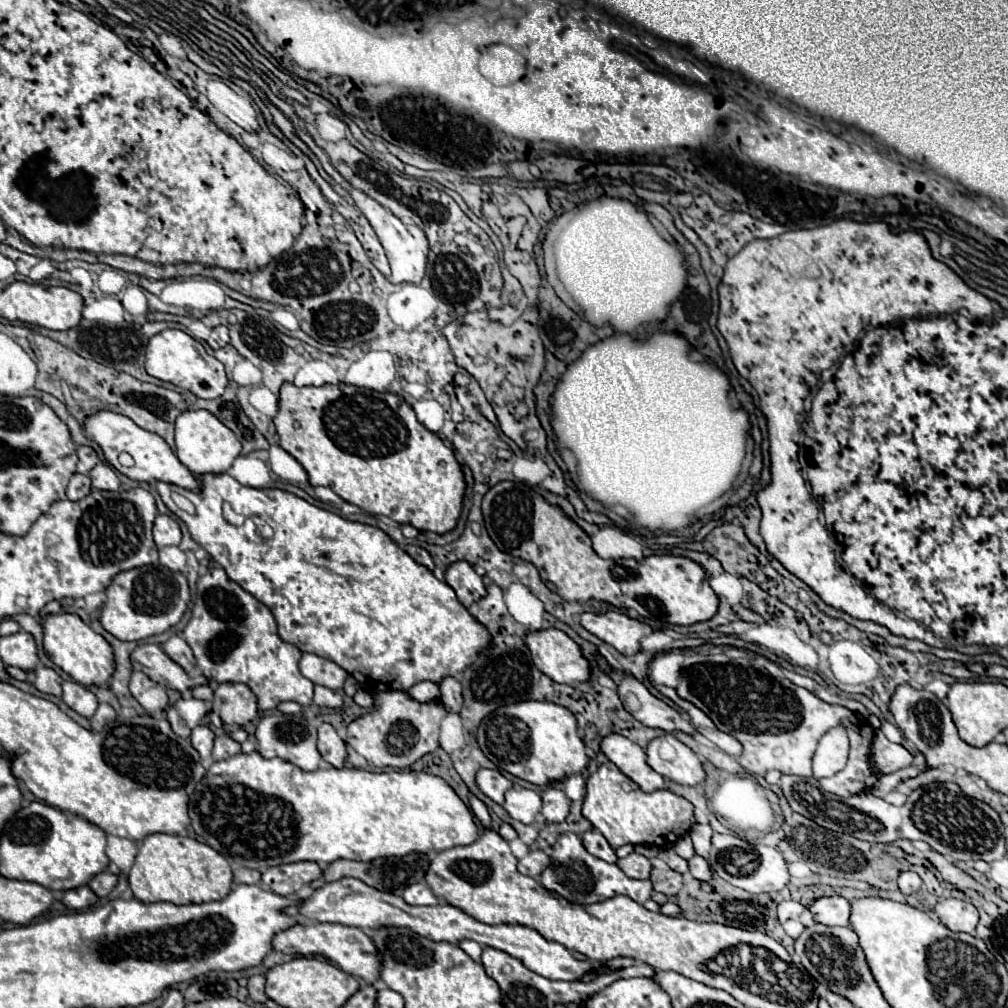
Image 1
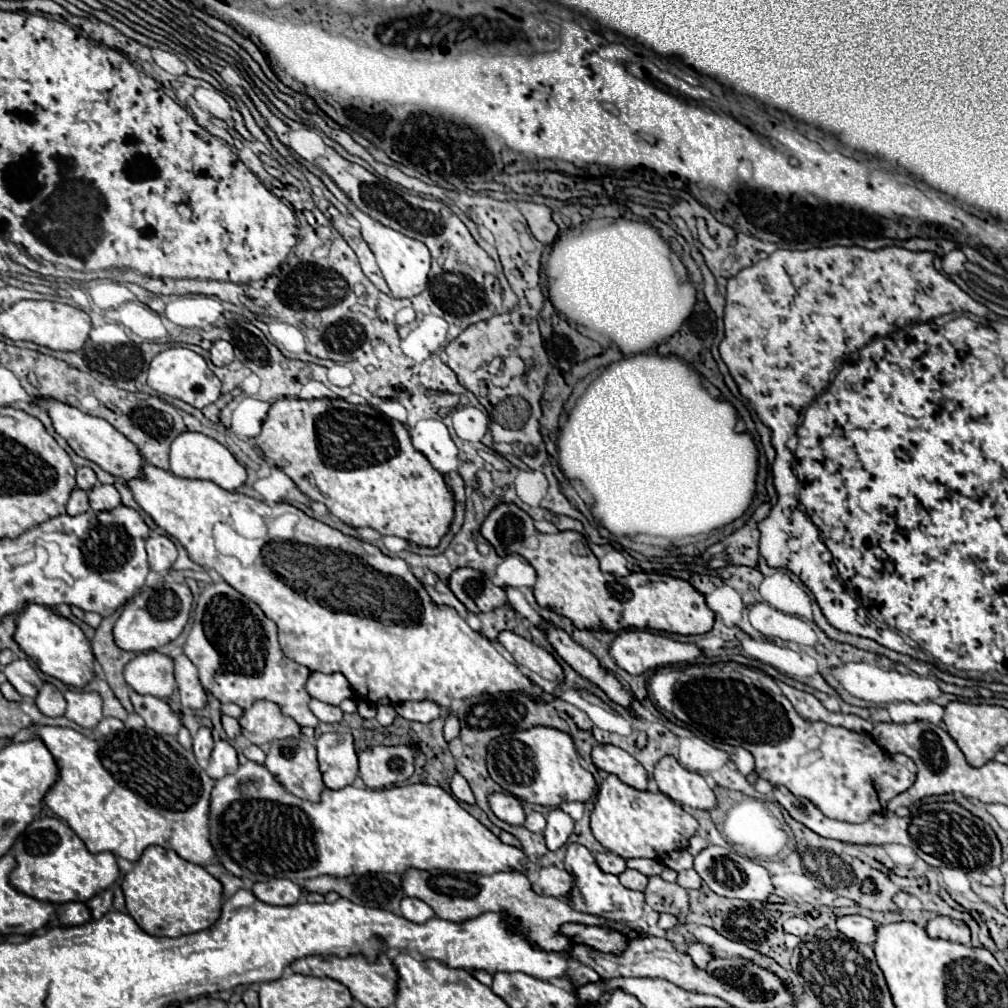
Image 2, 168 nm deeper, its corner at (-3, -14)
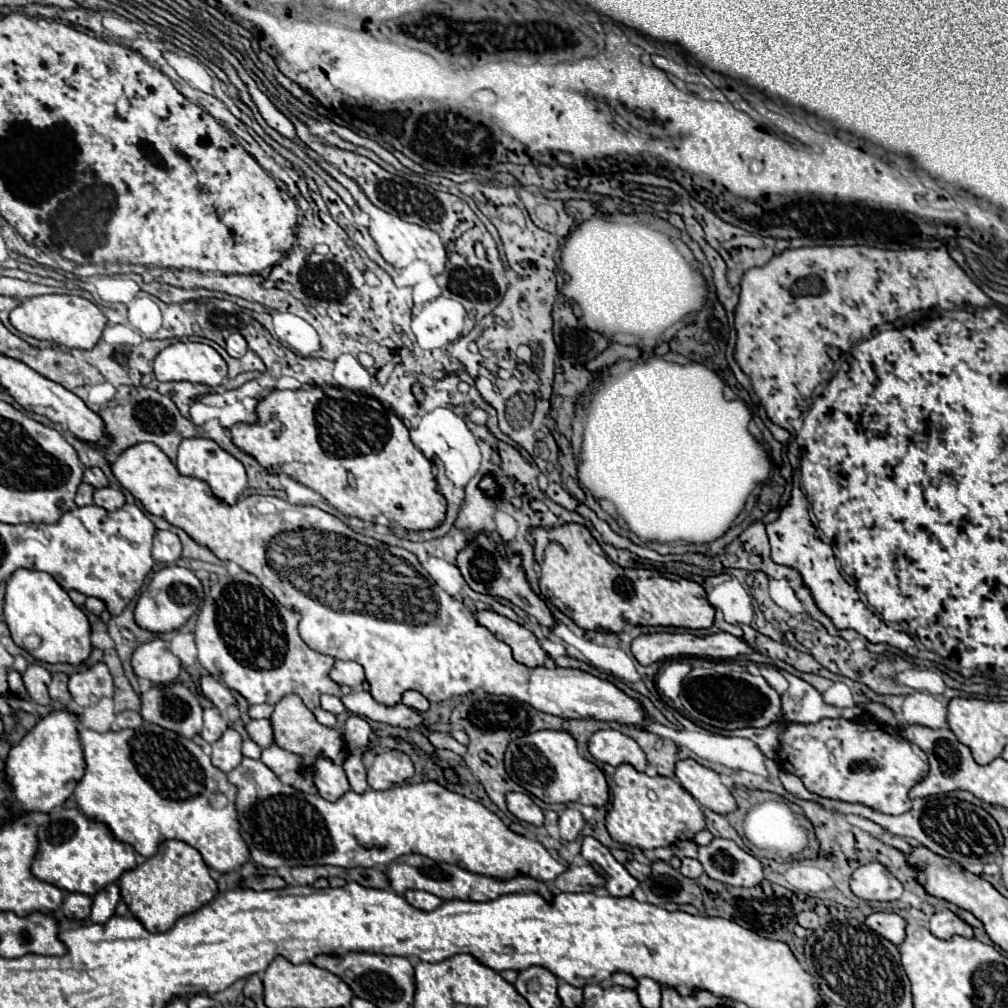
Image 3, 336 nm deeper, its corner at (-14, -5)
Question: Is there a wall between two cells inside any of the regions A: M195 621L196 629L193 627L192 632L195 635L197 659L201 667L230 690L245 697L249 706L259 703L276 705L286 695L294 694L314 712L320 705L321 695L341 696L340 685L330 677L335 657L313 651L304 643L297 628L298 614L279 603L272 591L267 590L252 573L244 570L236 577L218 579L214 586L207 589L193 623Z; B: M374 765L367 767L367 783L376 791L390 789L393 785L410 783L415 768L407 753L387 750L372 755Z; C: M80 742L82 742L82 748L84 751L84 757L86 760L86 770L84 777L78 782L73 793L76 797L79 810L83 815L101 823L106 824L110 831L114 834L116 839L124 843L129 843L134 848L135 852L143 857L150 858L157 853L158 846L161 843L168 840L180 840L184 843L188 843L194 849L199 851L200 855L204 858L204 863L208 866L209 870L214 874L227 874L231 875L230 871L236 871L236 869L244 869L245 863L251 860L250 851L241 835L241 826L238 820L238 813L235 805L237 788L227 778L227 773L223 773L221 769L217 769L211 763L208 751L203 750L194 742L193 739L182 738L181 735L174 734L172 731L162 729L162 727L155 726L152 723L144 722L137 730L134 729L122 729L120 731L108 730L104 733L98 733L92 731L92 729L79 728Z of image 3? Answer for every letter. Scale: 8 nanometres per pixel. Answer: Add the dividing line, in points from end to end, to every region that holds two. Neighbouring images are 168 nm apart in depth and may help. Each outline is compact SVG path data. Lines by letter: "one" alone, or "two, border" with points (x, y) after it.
A: one
B: one
C: one

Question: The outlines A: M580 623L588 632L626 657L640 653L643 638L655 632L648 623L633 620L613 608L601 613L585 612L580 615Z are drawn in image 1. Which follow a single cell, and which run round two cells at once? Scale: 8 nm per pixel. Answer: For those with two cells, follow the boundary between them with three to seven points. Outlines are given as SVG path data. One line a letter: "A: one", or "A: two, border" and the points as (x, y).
A: one

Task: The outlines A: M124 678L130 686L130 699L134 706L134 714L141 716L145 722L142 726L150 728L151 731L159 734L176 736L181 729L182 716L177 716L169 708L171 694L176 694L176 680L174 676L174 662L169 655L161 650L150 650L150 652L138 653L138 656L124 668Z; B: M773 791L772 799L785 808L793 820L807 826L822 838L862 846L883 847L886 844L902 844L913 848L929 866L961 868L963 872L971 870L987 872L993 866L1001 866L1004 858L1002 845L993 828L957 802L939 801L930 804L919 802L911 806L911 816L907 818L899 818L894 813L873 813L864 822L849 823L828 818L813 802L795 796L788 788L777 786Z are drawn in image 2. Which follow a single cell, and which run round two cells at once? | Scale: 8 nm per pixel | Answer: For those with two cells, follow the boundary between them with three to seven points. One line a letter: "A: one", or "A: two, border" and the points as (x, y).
A: two, border (131, 690), (150, 695), (168, 700)
B: one

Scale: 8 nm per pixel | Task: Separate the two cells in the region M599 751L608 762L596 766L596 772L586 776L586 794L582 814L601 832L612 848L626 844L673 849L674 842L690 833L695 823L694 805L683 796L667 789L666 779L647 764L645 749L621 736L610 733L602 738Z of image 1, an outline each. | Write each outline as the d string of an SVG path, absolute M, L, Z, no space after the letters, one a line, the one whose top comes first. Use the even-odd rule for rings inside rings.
M607 734L600 741L599 751L602 751L608 761L616 764L621 772L636 782L644 792L667 788L666 779L648 766L645 749L626 736Z
M613 762L596 766L596 772L586 776L586 794L582 814L592 823L593 829L601 832L612 848L626 844L656 846L673 849L674 842L690 833L695 823L694 805L683 796L677 796L667 788L644 792L630 780Z

